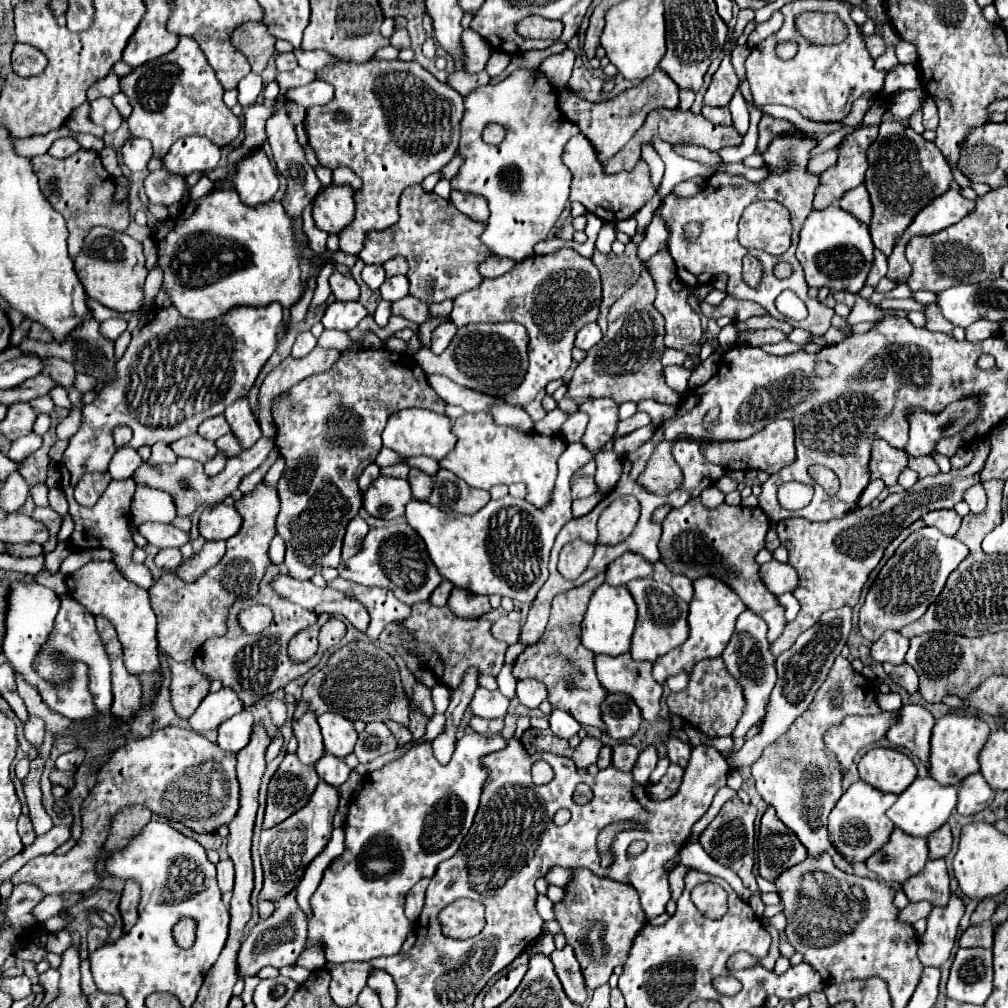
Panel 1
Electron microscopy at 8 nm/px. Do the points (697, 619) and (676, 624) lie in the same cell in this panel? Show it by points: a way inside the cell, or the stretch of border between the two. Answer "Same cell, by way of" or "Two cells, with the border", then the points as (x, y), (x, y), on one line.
Two cells, with the border (652, 663), (670, 650), (680, 647), (688, 638), (689, 626), (687, 617), (689, 614), (689, 603)

